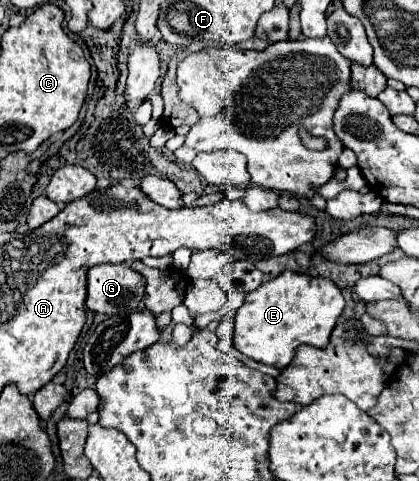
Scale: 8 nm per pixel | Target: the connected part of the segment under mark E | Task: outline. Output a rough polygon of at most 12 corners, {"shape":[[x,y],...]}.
{"shape":[[283,272],[247,294],[235,346],[285,370],[323,348],[345,300],[333,280]]}

